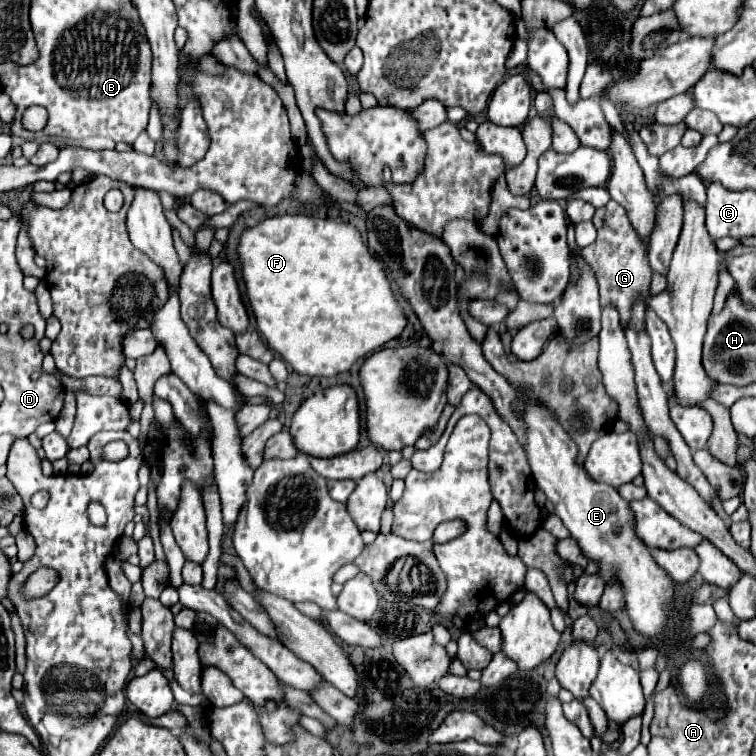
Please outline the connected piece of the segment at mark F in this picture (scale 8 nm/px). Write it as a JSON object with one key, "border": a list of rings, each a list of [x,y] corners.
{"border":[[[301,214],[271,216],[243,230],[237,256],[259,332],[267,346],[289,362],[297,374],[331,378],[345,372],[359,358],[397,338],[407,324],[381,264],[369,252],[359,230],[345,222]]]}

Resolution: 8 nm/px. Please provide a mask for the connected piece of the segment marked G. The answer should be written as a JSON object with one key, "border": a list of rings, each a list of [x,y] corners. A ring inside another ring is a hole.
{"border":[[[609,200],[607,206],[595,210],[593,224],[599,236],[591,246],[581,248],[581,258],[587,266],[591,266],[599,282],[601,306],[615,306],[621,316],[621,328],[627,330],[631,322],[631,304],[635,304],[635,300],[643,300],[647,306],[651,300],[653,272],[651,264],[647,262],[647,240],[635,234],[635,228],[627,218],[627,210],[623,210],[623,206],[619,206],[615,200]]]}

